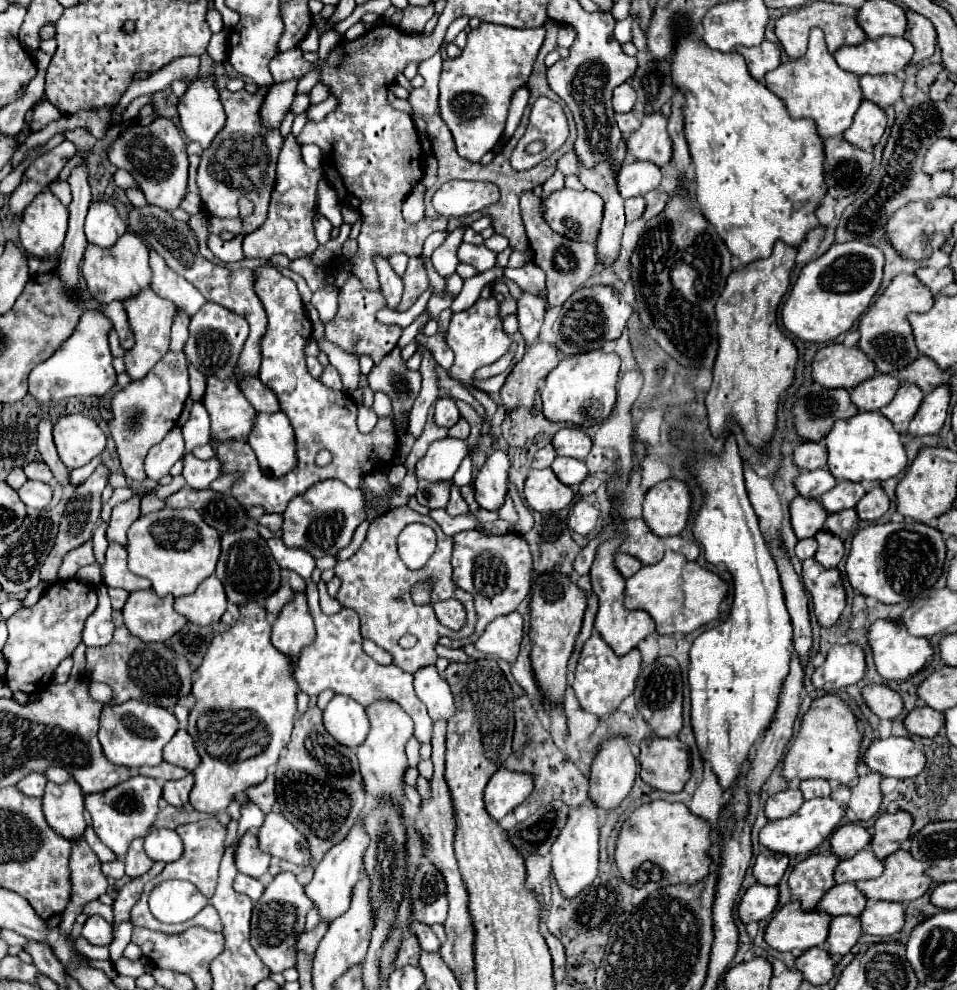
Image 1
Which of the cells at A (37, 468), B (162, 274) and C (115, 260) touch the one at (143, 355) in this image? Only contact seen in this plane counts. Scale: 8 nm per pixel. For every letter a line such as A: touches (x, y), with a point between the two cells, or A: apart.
A: apart
B: touches (164, 297)
C: touches (137, 294)

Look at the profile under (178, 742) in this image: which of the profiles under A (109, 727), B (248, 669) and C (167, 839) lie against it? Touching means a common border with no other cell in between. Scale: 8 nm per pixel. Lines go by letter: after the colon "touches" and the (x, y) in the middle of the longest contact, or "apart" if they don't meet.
A: touches (167, 743)
B: touches (195, 748)
C: apart

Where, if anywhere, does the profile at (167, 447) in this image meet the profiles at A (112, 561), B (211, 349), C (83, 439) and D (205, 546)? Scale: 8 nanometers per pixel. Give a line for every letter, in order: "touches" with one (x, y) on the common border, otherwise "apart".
A: apart
B: apart
C: apart
D: apart

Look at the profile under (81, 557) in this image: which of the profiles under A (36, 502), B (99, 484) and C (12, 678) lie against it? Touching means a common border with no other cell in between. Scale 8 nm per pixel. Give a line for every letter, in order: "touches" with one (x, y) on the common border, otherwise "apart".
A: apart
B: touches (67, 553)
C: touches (67, 579)

